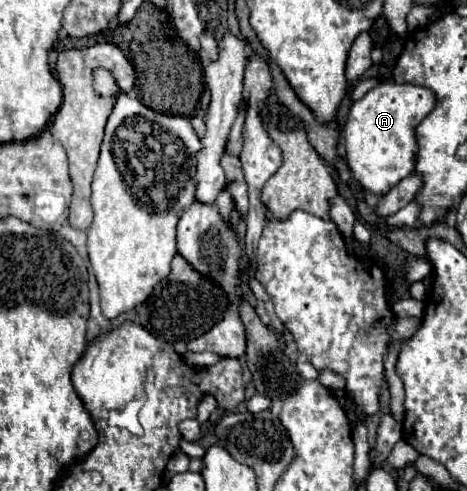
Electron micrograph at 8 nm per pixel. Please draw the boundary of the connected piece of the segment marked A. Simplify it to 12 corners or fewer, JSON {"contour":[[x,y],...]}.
{"contour":[[381,83],[351,105],[345,159],[365,191],[413,173],[433,91]]}

